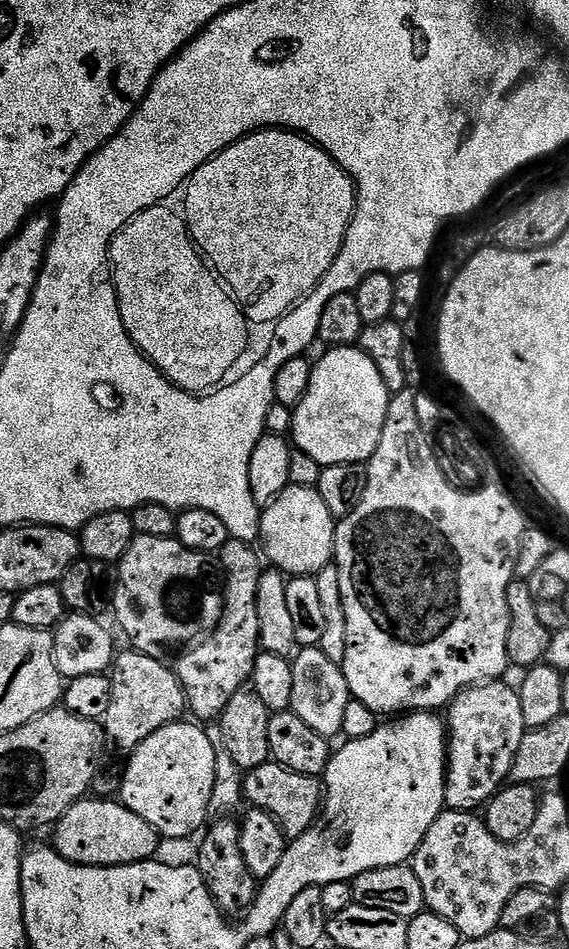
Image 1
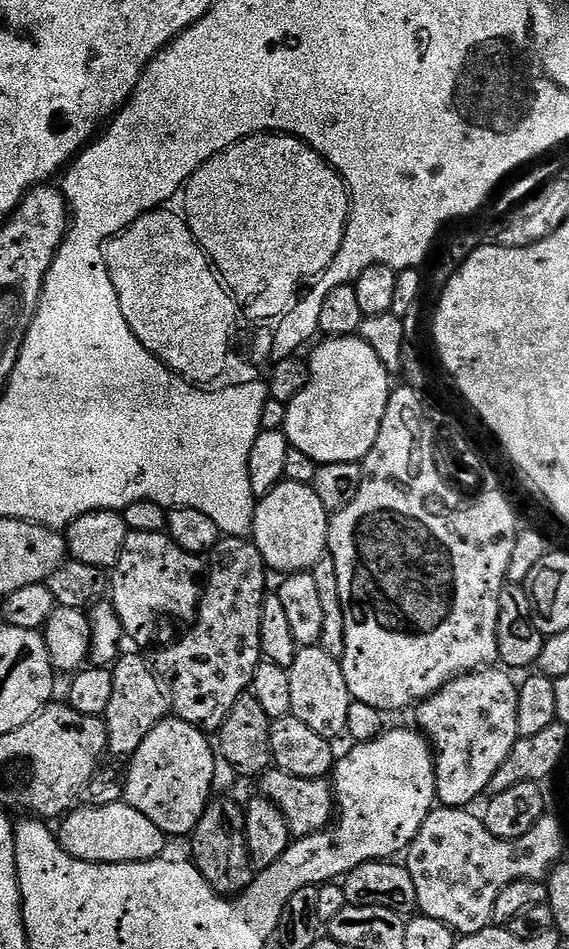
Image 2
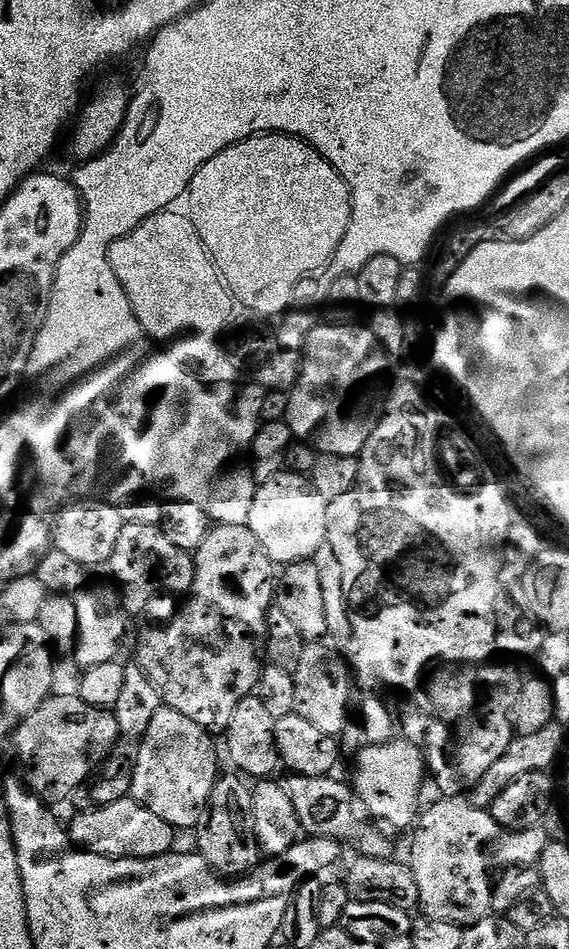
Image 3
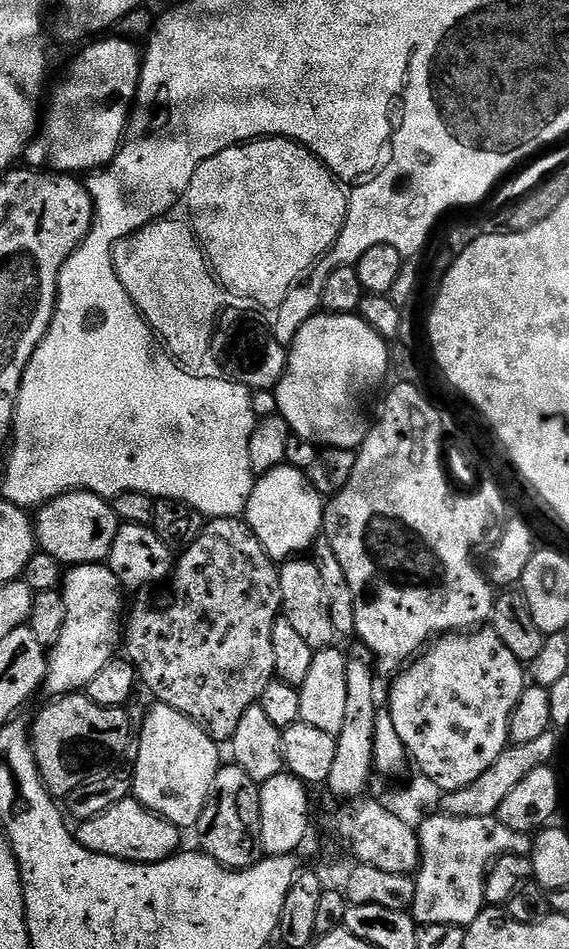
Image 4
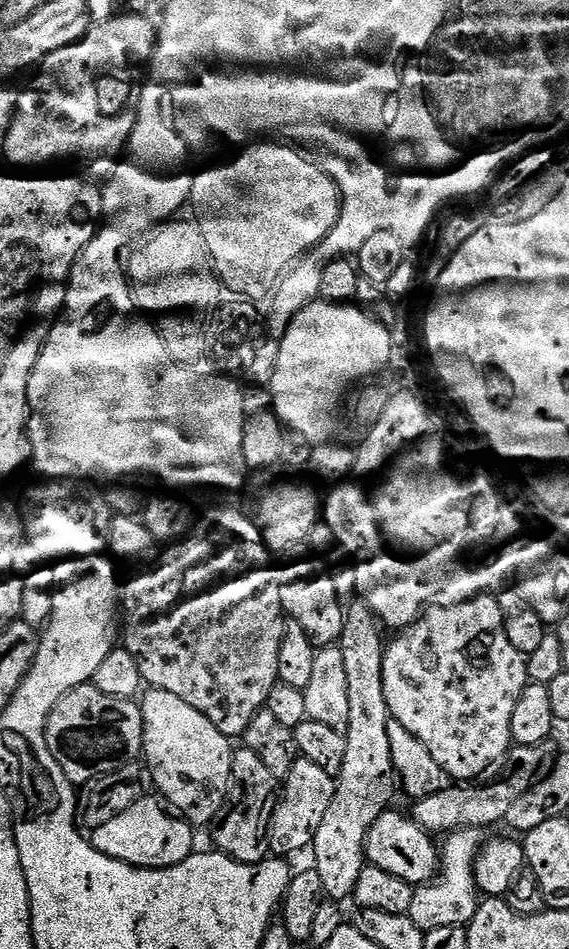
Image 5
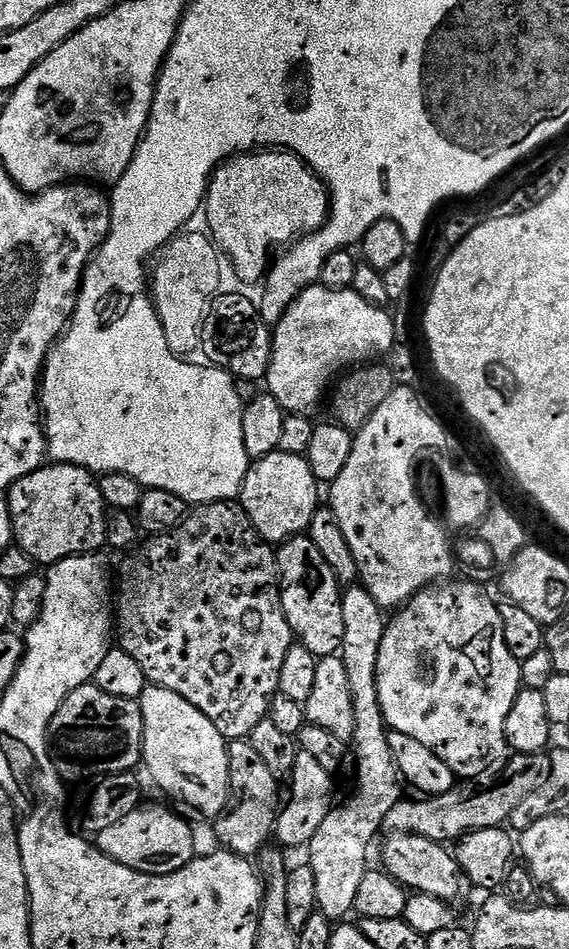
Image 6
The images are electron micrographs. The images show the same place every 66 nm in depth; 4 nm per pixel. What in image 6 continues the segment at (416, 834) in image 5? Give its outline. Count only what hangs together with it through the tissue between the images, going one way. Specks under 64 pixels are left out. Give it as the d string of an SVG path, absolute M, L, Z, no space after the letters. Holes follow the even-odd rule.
M392 834L387 837L384 849L380 852L383 871L389 872L399 884L409 890L415 890L421 896L433 896L443 904L459 906L470 893L470 885L466 874L458 866L455 855L447 852L444 844L434 842L430 838L422 838L414 834Z

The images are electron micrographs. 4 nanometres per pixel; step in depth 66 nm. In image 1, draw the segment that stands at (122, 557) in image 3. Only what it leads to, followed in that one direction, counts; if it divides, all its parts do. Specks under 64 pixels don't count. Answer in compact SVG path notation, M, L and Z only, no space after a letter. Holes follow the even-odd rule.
M133 535L126 554L114 572L114 591L110 608L113 613L116 611L116 620L120 623L121 630L128 635L128 640L132 643L129 645L135 651L160 658L165 655L163 652L167 648L180 650L191 646L216 629L216 623L220 621L220 611L224 609L222 584L218 579L213 557L206 552L190 550L175 538Z

